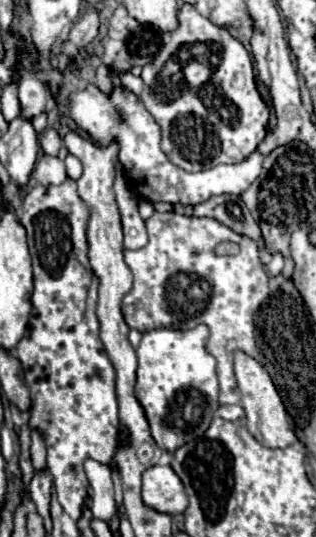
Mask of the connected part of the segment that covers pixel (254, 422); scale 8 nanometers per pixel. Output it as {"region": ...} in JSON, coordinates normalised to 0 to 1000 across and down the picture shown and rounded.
{"region":[[[750,654],[744,657],[744,702],[750,702],[750,713],[756,713],[756,724],[763,724],[763,736],[769,736],[769,762],[775,762],[775,777],[782,777],[782,795],[794,803],[794,810],[858,834],[902,834],[918,831],[921,825],[934,825],[940,810],[934,810],[930,793],[918,773],[911,771],[851,695],[832,687],[832,680],[820,680],[801,665]]]}

